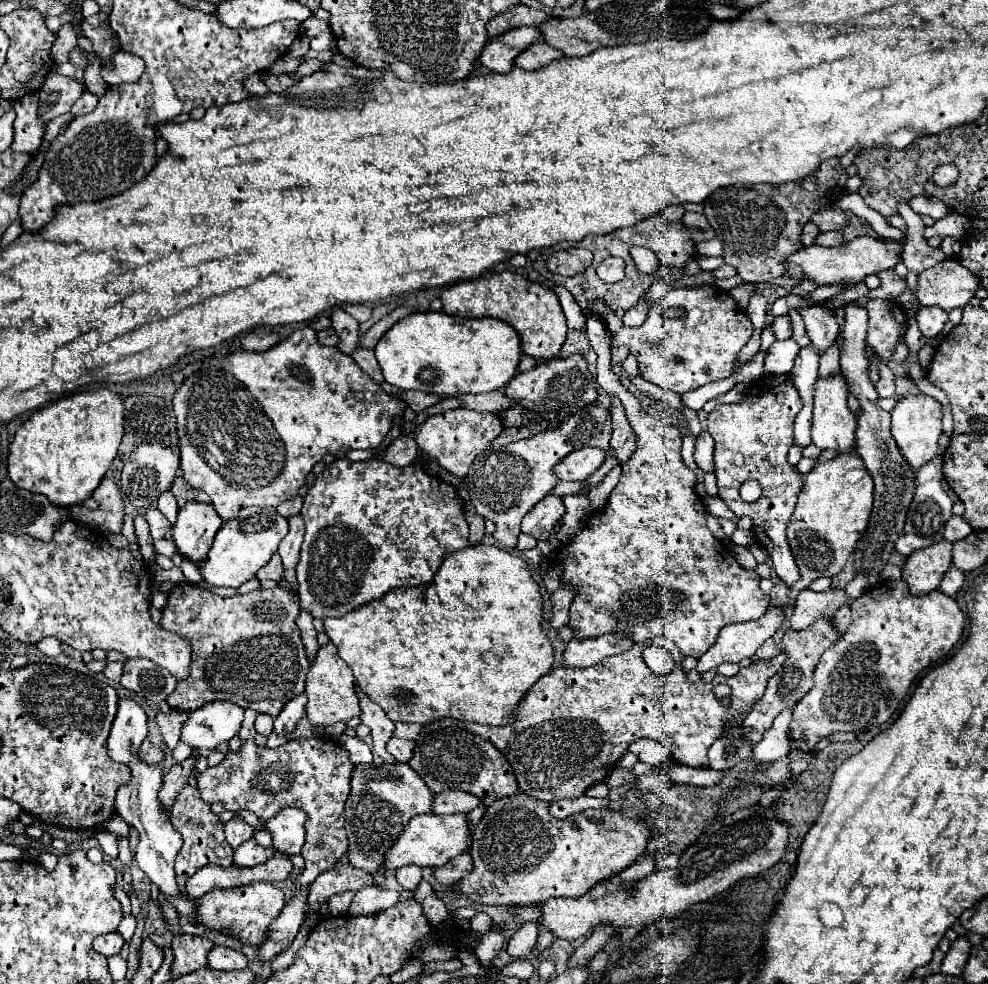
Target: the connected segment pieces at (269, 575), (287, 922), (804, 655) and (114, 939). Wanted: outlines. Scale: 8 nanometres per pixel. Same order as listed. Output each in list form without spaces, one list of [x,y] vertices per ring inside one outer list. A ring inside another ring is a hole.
[[[272,554],[270,562],[266,566],[262,566],[256,574],[258,580],[276,580],[282,576],[282,562],[280,562],[280,556],[278,554]]]
[[[296,886],[292,898],[288,898],[280,918],[272,922],[272,930],[268,932],[268,942],[260,944],[260,958],[272,960],[280,952],[284,952],[288,946],[292,946],[300,924],[306,914],[306,900],[308,900],[308,886]]]
[[[818,618],[812,626],[808,626],[806,630],[786,630],[782,644],[784,644],[784,654],[786,660],[780,666],[780,670],[770,678],[768,688],[764,692],[764,696],[756,702],[756,706],[752,706],[750,714],[744,720],[744,738],[748,738],[748,742],[756,744],[762,740],[764,732],[772,726],[774,718],[786,710],[786,708],[794,708],[796,702],[808,694],[808,690],[814,686],[812,674],[814,674],[814,666],[820,660],[820,656],[824,654],[826,648],[830,648],[834,642],[838,642],[842,638],[842,634],[836,630],[834,622],[828,618]]]
[[[110,932],[110,934],[98,936],[92,946],[94,946],[94,950],[100,952],[102,956],[114,956],[114,954],[118,954],[118,952],[122,950],[122,944],[124,944],[122,936],[120,936],[118,932]]]

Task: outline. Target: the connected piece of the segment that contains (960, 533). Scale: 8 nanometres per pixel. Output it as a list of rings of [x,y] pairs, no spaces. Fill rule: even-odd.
[[[952,514],[950,520],[946,522],[946,530],[944,530],[944,538],[950,542],[956,542],[960,538],[966,538],[968,534],[972,534],[972,526],[968,522],[964,522],[964,516],[956,516]]]

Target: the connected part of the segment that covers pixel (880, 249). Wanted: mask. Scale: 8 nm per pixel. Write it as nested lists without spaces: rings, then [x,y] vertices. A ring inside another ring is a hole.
[[[862,236],[854,238],[842,246],[836,248],[824,248],[824,246],[804,246],[788,256],[786,260],[786,276],[796,280],[814,280],[818,286],[832,284],[832,282],[844,282],[846,286],[854,286],[856,282],[862,282],[868,274],[878,274],[882,270],[894,268],[900,260],[902,244],[884,240],[884,238],[872,238]]]

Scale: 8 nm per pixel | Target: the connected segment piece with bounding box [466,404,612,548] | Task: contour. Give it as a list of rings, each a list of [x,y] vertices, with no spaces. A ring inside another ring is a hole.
[[[592,404],[582,408],[580,414],[570,416],[557,428],[547,429],[527,439],[512,442],[502,448],[488,448],[478,458],[474,458],[466,482],[470,502],[474,504],[476,512],[496,524],[494,538],[504,548],[516,548],[520,536],[520,522],[524,514],[542,498],[546,498],[554,486],[560,482],[554,474],[554,466],[574,450],[584,446],[598,446],[608,450],[608,442],[612,436],[612,416],[610,410]]]

